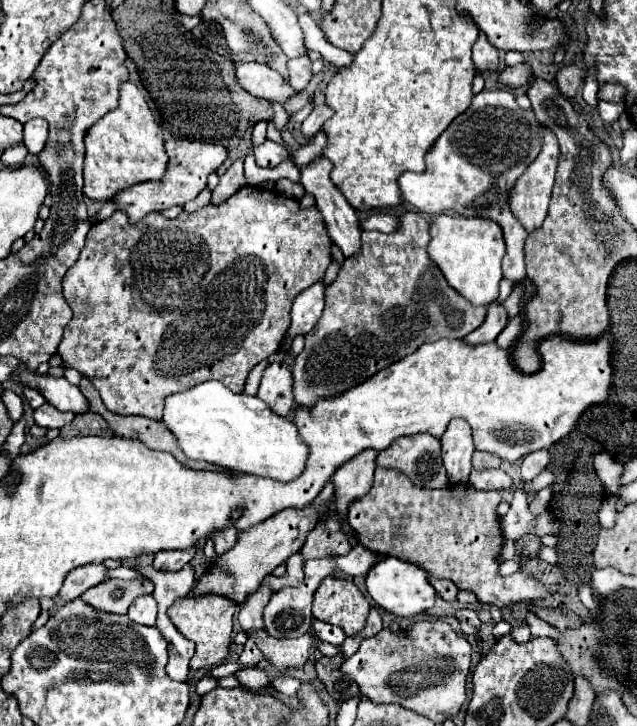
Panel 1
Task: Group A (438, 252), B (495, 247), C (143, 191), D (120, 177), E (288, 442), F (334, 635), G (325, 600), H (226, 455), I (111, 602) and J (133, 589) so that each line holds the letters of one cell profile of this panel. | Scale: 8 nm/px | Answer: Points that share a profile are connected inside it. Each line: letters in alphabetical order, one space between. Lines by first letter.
A B
C
D
E H
F
G
I J

